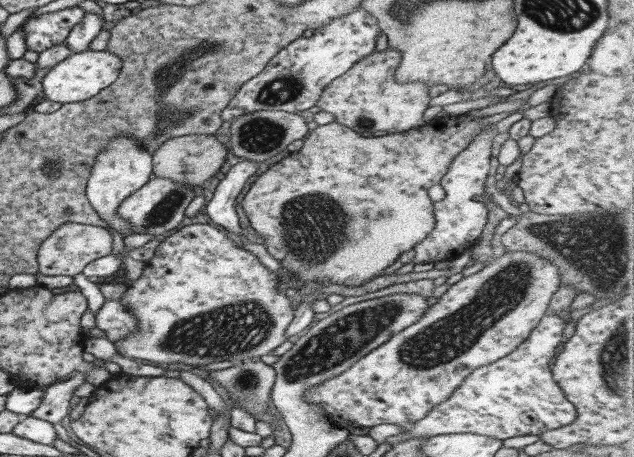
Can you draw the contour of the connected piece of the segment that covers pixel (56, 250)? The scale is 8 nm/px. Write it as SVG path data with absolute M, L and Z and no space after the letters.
M68 222L57 227L37 248L37 275L74 277L83 271L89 262L109 255L113 246L113 238L109 232L91 224Z

